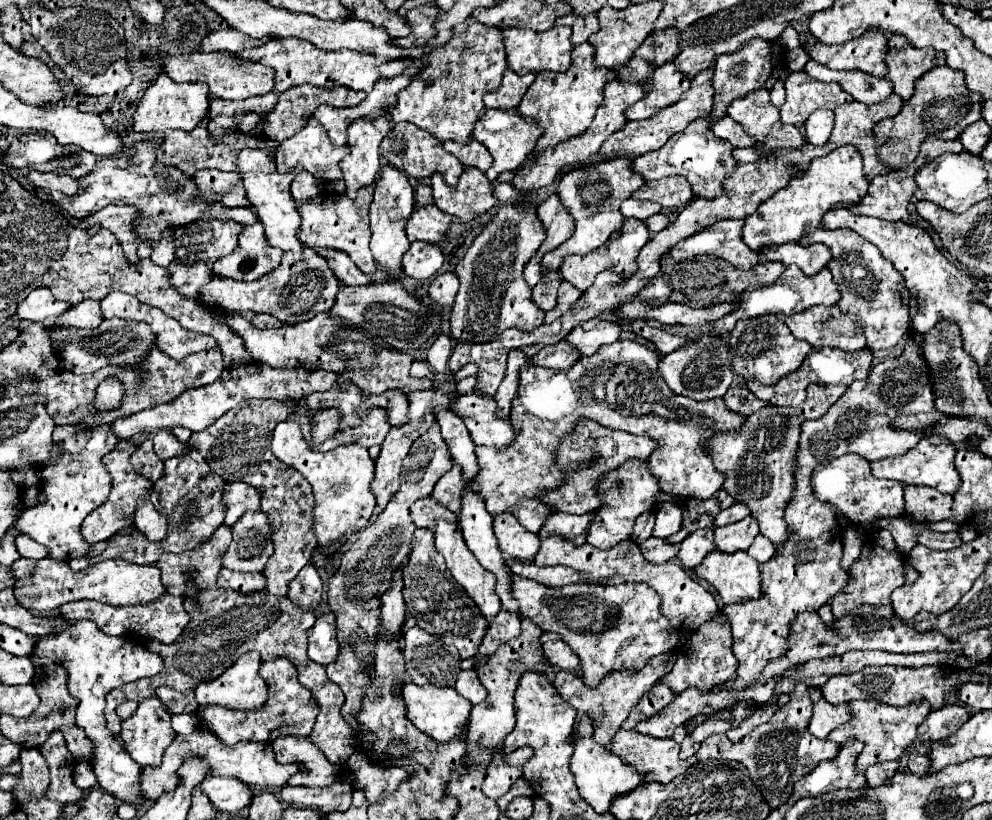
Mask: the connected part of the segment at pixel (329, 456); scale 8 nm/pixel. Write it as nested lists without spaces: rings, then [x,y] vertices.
[[[280,422],[276,426],[272,436],[272,452],[280,462],[296,468],[312,486],[312,494],[316,498],[314,532],[318,538],[318,548],[312,554],[312,562],[316,568],[324,568],[334,560],[334,556],[324,556],[324,550],[330,544],[338,540],[344,542],[348,540],[348,536],[360,532],[374,512],[374,496],[370,492],[374,478],[374,460],[360,444],[344,444],[330,452],[310,448],[302,438],[298,422]]]

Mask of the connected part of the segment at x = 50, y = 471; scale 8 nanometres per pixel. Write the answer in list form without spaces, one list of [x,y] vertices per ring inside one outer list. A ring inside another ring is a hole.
[[[66,424],[66,426],[56,426],[54,442],[62,446],[62,454],[56,464],[50,464],[40,472],[42,492],[46,494],[46,502],[34,508],[26,508],[18,516],[14,528],[20,534],[26,534],[32,540],[44,544],[50,550],[50,558],[72,560],[84,556],[90,548],[90,544],[82,540],[80,524],[94,508],[104,504],[110,496],[112,480],[106,468],[102,466],[100,458],[116,448],[118,436],[114,436],[110,424],[90,426],[90,428]]]

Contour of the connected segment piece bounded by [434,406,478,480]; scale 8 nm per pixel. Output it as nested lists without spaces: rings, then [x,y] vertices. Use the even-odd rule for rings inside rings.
[[[438,406],[434,408],[434,412],[436,412],[436,422],[440,424],[440,430],[442,430],[442,438],[448,444],[452,460],[462,466],[464,478],[472,480],[478,474],[478,462],[474,454],[474,442],[466,424],[448,406]]]

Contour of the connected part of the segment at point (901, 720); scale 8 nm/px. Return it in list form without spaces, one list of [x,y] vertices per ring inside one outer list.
[[[854,700],[848,706],[852,710],[852,720],[838,726],[834,732],[830,732],[828,738],[838,744],[844,744],[850,736],[854,736],[866,744],[862,754],[858,756],[858,770],[866,770],[868,766],[878,764],[878,762],[898,760],[904,754],[904,750],[914,742],[918,726],[926,720],[928,712],[932,710],[930,704],[922,704],[922,702],[896,708],[896,706],[886,706],[882,702],[876,702],[876,700]]]

